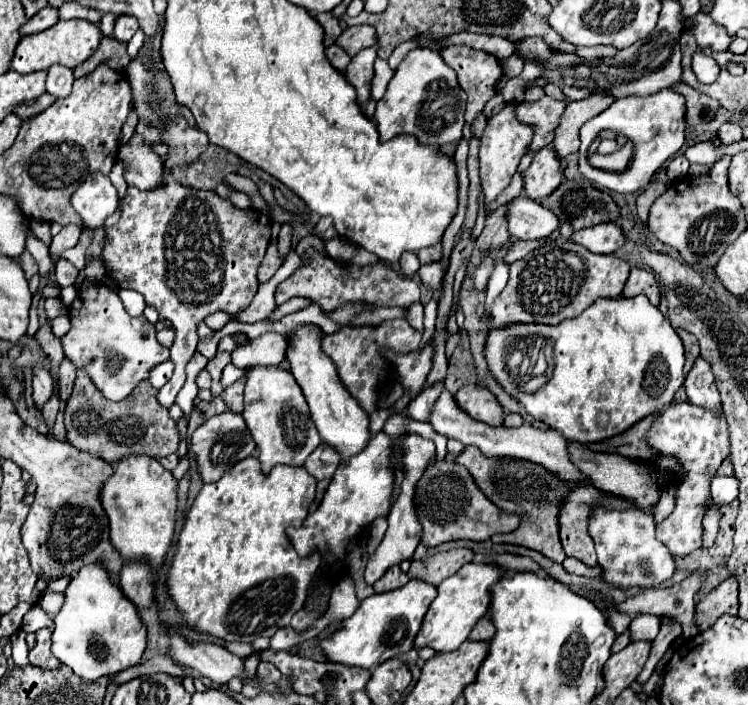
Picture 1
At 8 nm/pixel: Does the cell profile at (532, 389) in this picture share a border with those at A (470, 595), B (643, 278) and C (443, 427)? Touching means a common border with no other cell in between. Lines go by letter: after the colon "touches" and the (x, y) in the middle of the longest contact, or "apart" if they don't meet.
A: apart
B: touches (640, 294)
C: touches (560, 433)

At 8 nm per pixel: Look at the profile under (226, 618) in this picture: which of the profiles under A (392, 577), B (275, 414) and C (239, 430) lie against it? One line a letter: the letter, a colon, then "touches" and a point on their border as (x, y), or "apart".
A: apart
B: touches (274, 464)
C: touches (230, 467)

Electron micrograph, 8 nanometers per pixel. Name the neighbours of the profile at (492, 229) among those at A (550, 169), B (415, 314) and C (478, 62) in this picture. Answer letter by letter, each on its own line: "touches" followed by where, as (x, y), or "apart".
A: apart
B: apart
C: apart

